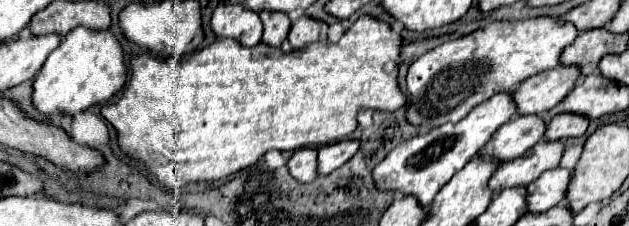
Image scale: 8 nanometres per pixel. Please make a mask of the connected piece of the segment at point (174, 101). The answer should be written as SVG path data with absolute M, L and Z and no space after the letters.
M361 16L345 34L339 42L335 44L325 44L325 42L313 42L313 44L307 44L305 48L299 48L299 50L291 50L291 52L283 52L281 48L273 48L269 44L263 44L259 42L257 46L253 48L247 48L243 44L239 44L237 40L233 38L219 38L215 40L213 44L193 52L191 56L185 56L185 58L179 58L179 60L173 60L173 58L155 58L151 54L143 54L143 56L137 56L131 60L131 80L125 84L123 92L119 94L117 100L105 104L101 108L101 114L105 120L109 120L117 132L119 132L119 146L133 158L139 158L141 162L147 164L147 168L167 186L167 188L173 188L173 180L171 180L171 170L175 172L175 178L185 184L185 182L211 182L211 180L219 180L219 178L225 178L237 170L243 170L243 168L249 168L253 164L259 162L259 158L263 158L263 154L267 150L297 150L297 148L303 148L303 146L309 146L309 148L315 148L315 146L323 146L323 144L331 144L331 142L339 142L339 140L345 140L355 128L357 128L357 112L361 110L383 110L383 112L395 112L399 108L405 106L405 94L399 90L399 78L397 78L397 66L393 68L393 72L389 72L385 68L387 62L399 62L399 54L401 54L401 44L403 44L403 38L401 34L397 34L389 22L385 20L379 20L375 16Z

